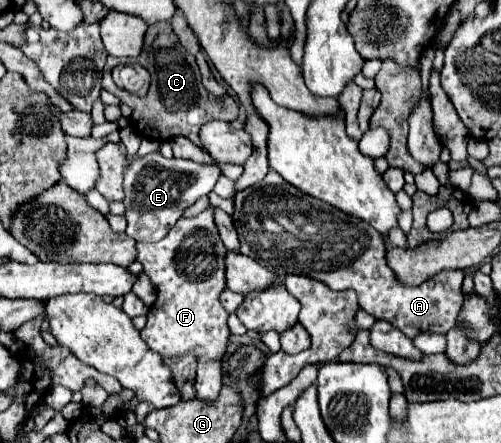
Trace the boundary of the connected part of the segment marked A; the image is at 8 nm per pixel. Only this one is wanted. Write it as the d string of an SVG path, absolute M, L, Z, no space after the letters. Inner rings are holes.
M273 170L259 184L235 194L235 212L231 218L239 236L241 254L257 260L263 268L275 272L277 276L301 274L325 282L331 290L353 288L365 312L369 312L371 316L377 314L377 318L397 326L410 339L413 339L415 334L424 332L447 334L447 330L451 330L453 324L457 322L459 308L463 306L463 294L461 294L463 270L453 270L453 272L443 270L433 278L429 278L427 282L423 282L421 286L401 286L385 262L385 242L377 230L373 230L363 220L347 216L337 208L299 192ZM255 220L261 224L259 232L255 232Z

